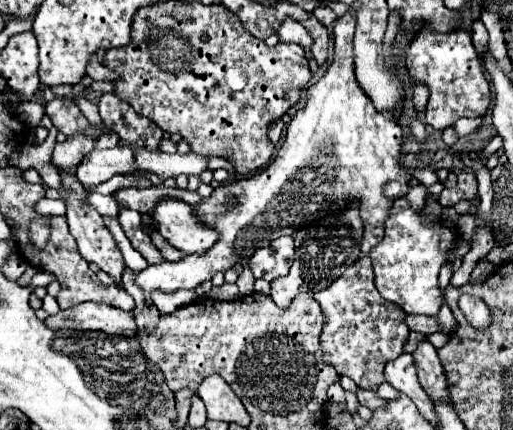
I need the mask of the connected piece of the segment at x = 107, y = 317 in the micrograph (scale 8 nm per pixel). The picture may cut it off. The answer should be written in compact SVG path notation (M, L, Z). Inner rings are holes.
M81 303L71 309L59 311L45 319L51 329L77 329L77 331L103 331L109 335L135 337L137 325L129 311L121 311L103 303Z

